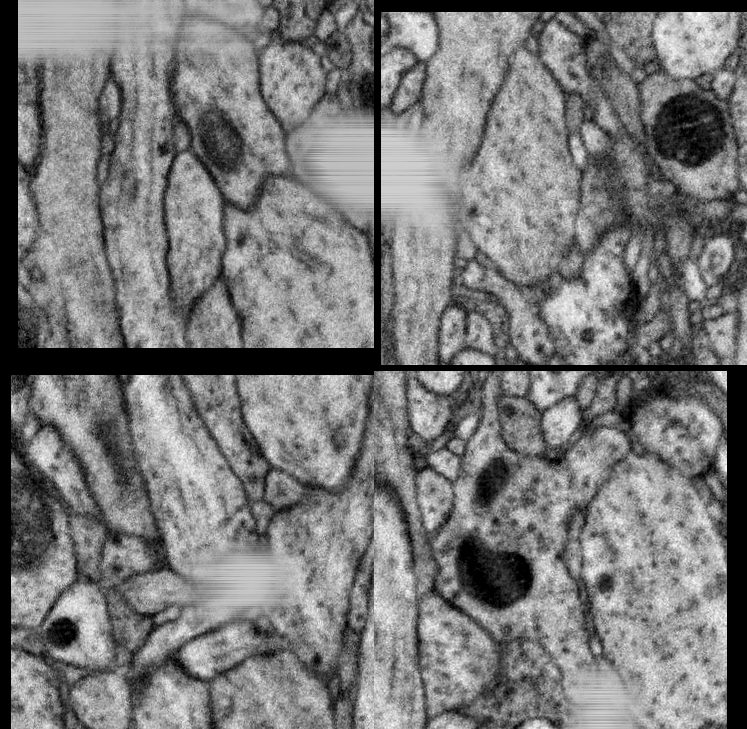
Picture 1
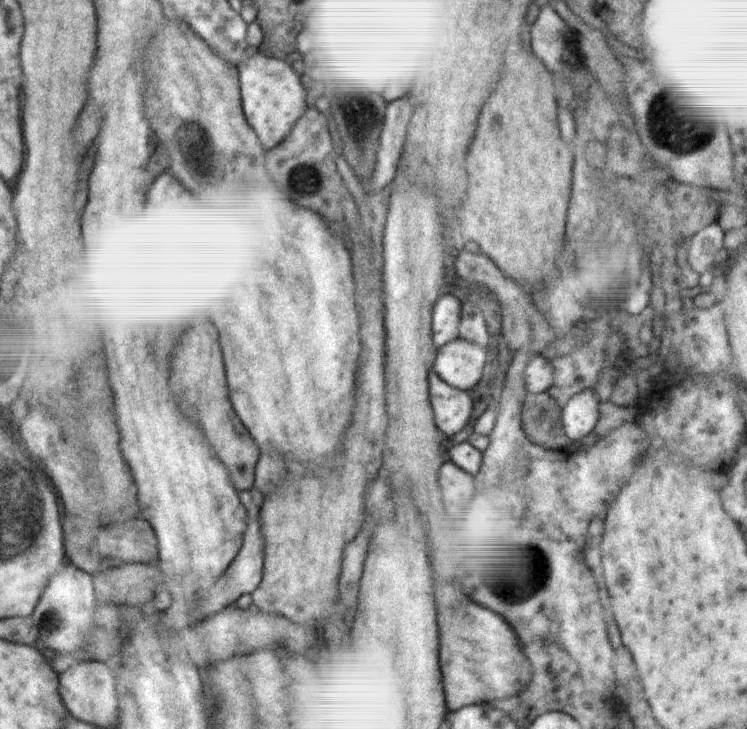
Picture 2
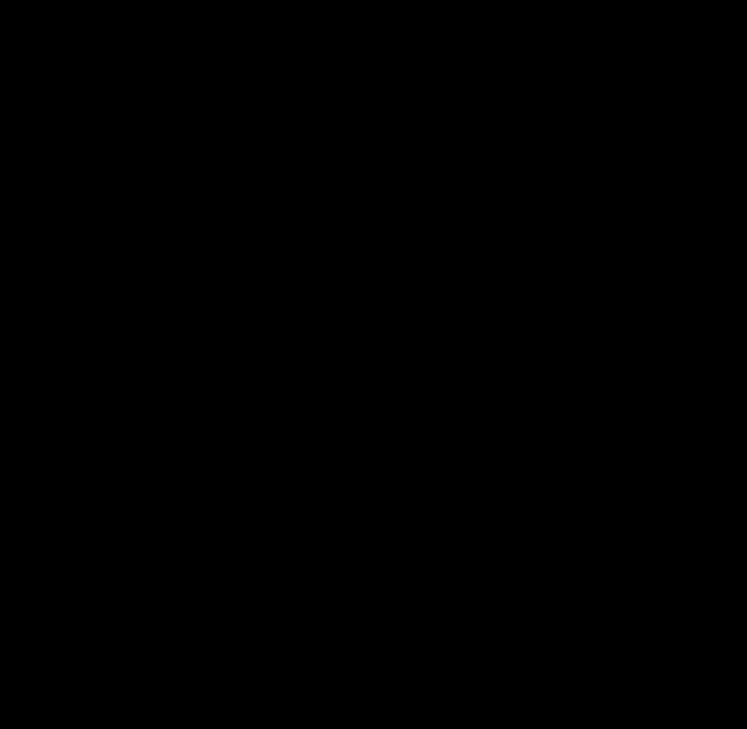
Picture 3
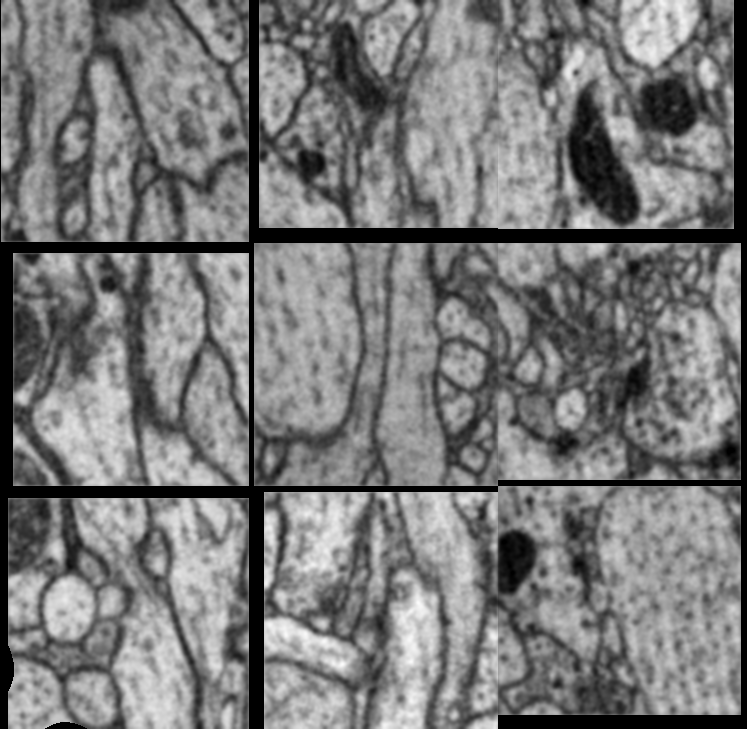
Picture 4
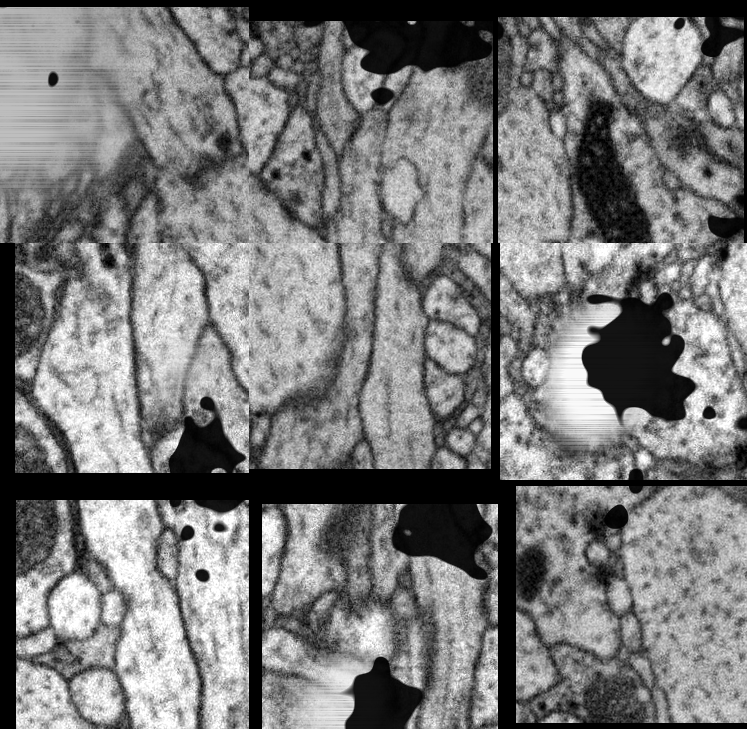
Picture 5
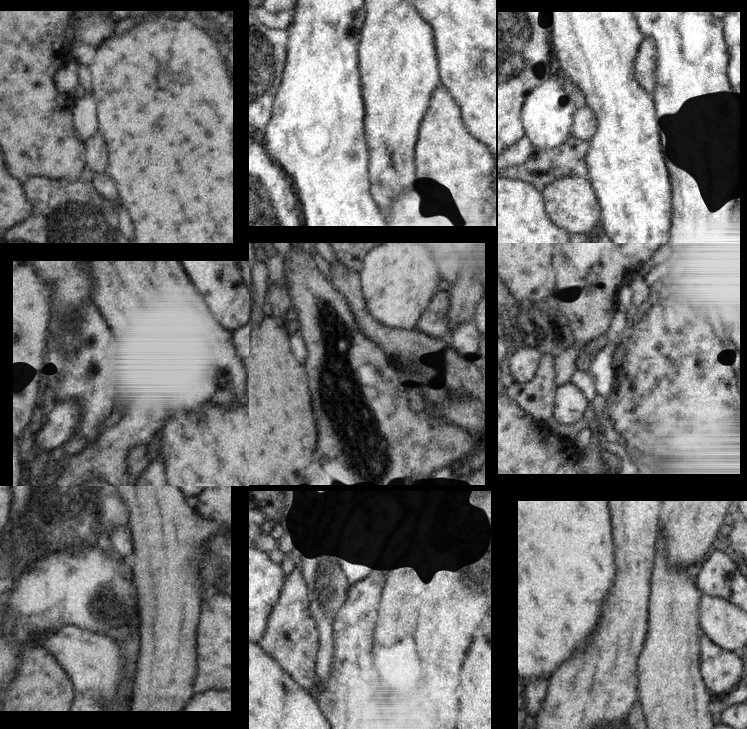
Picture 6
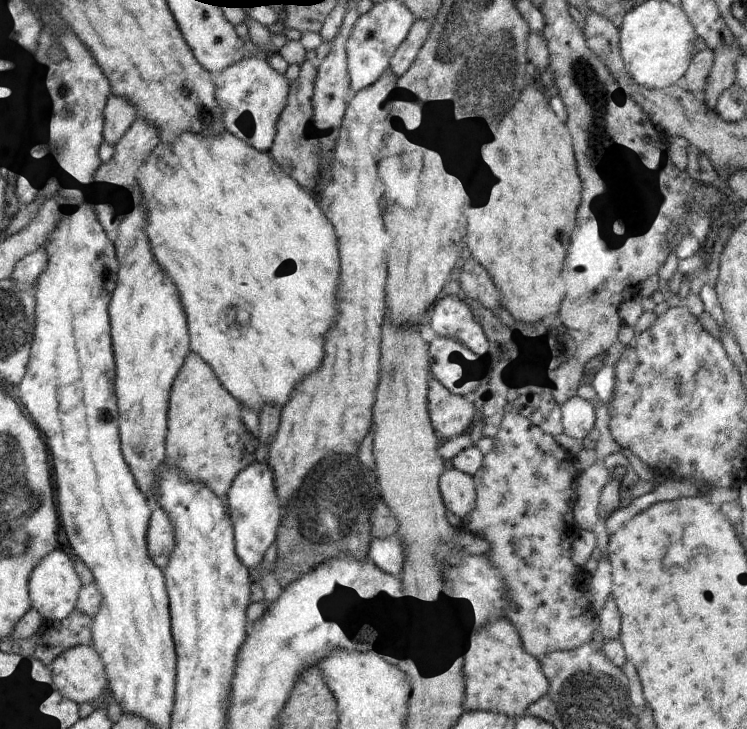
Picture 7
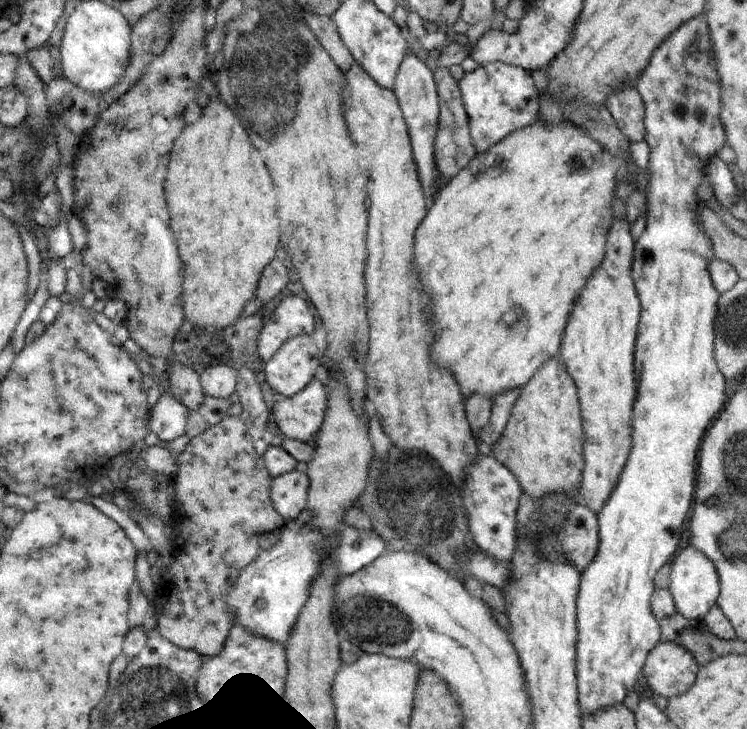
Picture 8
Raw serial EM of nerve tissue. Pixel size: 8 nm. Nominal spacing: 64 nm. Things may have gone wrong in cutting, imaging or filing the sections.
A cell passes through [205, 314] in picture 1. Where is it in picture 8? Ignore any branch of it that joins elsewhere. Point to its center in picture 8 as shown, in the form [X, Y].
[542, 446]

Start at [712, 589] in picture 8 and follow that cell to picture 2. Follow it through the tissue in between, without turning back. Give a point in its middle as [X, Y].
[67, 618]

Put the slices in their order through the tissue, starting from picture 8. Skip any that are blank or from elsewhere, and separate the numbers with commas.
8, 7, 6, 5, 4, 2, 1

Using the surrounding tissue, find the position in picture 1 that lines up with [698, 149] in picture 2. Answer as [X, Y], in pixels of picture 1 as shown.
[705, 161]

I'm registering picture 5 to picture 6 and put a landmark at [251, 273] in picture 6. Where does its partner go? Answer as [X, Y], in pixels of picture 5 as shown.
[510, 48]

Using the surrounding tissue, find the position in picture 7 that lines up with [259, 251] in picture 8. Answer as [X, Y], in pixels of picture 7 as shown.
[487, 251]

